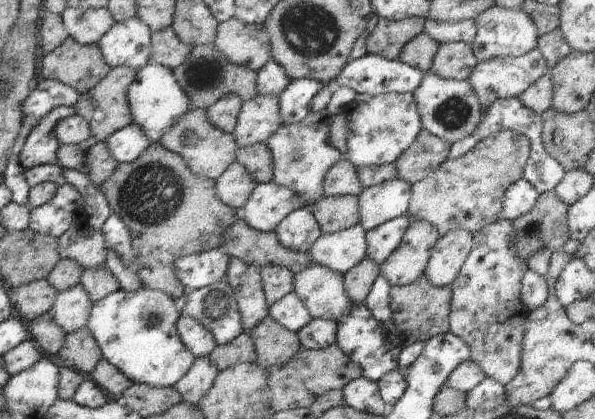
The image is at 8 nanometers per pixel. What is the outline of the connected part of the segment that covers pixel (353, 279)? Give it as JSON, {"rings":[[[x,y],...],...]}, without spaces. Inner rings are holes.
{"rings":[[[369,258],[361,260],[361,263],[343,274],[345,293],[353,304],[364,303],[379,274],[380,265]]]}

